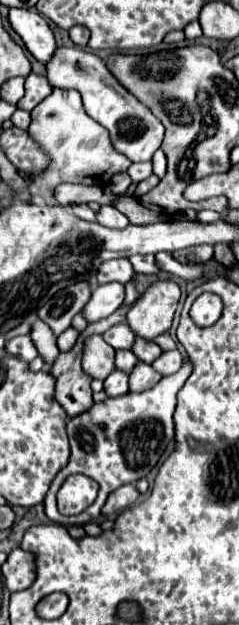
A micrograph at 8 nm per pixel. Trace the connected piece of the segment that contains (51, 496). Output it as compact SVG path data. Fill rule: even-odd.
M187 361L177 373L163 377L155 387L141 393L125 393L121 397L105 399L103 403L95 403L87 413L69 419L67 435L71 445L69 463L55 475L51 487L45 497L45 515L61 525L85 525L101 515L101 507L111 491L121 485L135 483L149 475L149 471L157 465L163 449L173 437L173 411L175 411L175 395L183 387L185 379L191 373L191 363ZM67 473L85 473L93 481L99 483L99 497L95 503L85 509L81 515L65 517L57 511L56 495L63 484Z

